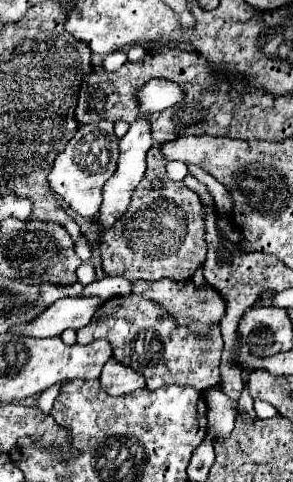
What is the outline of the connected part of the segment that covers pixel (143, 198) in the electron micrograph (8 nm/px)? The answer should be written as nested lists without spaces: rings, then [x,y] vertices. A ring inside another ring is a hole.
[[[152,146],[146,154],[146,172],[142,182],[136,186],[132,194],[132,202],[128,210],[110,226],[100,226],[98,236],[98,250],[102,258],[102,268],[108,276],[124,276],[128,280],[160,280],[160,278],[172,278],[172,280],[188,280],[192,278],[194,270],[206,260],[206,242],[204,242],[204,224],[202,224],[202,204],[196,192],[186,188],[182,182],[170,182],[164,178],[166,158],[162,156],[158,146]],[[160,180],[166,184],[160,190],[152,188],[152,182]]]

